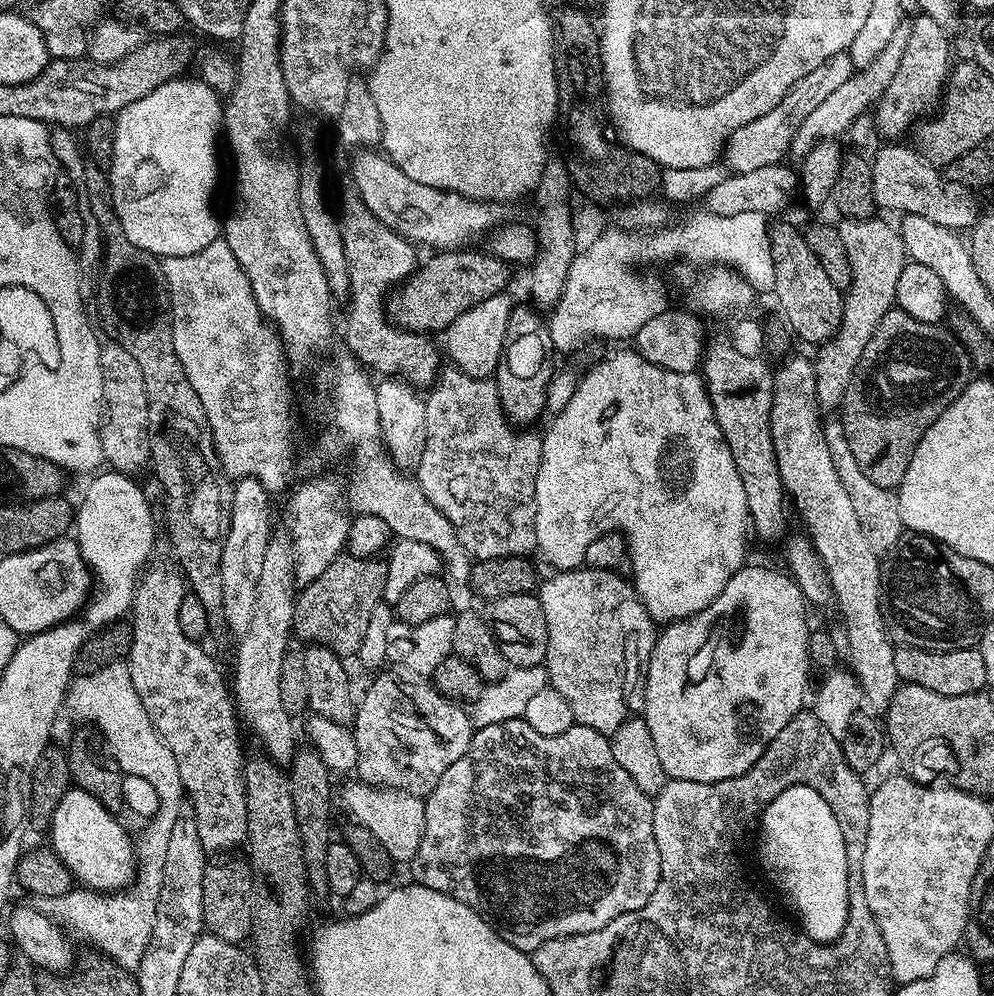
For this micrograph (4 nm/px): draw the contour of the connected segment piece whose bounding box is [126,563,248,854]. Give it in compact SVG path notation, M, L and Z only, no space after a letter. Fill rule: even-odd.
M160 564L153 572L145 571L135 585L130 609L134 642L126 663L130 675L135 677L138 698L142 698L142 706L146 706L146 714L150 714L154 730L166 742L170 754L174 754L174 762L178 762L178 774L182 778L190 807L196 814L198 838L202 838L202 846L209 854L228 854L248 839L244 789L246 755L240 749L242 728L238 723L234 696L226 683L226 676L224 680L219 666L200 649L203 647L197 641L182 634L182 625L178 623L178 606L182 606L182 598L186 595L186 581L169 564Z

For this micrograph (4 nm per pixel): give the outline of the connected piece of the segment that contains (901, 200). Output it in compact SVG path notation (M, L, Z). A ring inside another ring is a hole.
M888 142L885 143L871 157L870 163L873 178L873 202L877 209L885 208L888 212L900 212L904 216L921 216L922 218L930 218L930 222L938 222L938 226L946 226L953 230L971 229L972 225L978 219L978 211L976 212L976 204L970 197L964 196L965 189L955 182L943 180L941 169L935 164L925 160L913 147L903 148L903 143Z

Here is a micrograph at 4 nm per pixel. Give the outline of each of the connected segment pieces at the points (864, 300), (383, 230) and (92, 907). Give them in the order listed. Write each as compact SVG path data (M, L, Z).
M841 219L838 224L842 246L846 246L852 281L842 296L844 309L838 330L831 340L819 345L817 352L820 353L814 356L816 402L821 409L839 409L846 386L858 366L858 358L862 358L862 350L866 350L870 334L874 334L874 326L878 326L882 314L886 314L896 302L898 278L906 263L904 243L893 225L891 228L886 221L878 219Z
M348 186L348 189L345 190L344 201L341 202L340 208L338 204L338 212L340 229L342 230L342 246L346 246L346 258L348 259L348 269L350 270L348 295L346 297L348 317L344 320L344 340L348 343L349 348L347 348L347 351L365 369L371 370L373 373L384 372L380 374L388 378L407 380L417 390L427 389L441 371L441 349L439 347L436 349L428 341L431 339L427 335L419 332L406 332L391 323L386 315L386 304L384 301L390 290L395 289L397 285L407 280L416 271L418 267L418 259L416 260L417 249L407 238L400 236L394 230L390 230L390 226L386 226L378 218L374 218L374 214L370 214L366 202L362 202L362 198L357 194L355 187Z
M149 819L143 826L145 828L141 830L140 837L134 840L134 856L138 863L127 890L105 896L92 890L73 890L61 896L37 896L30 904L35 912L40 912L53 924L65 930L72 927L82 939L89 940L98 951L105 952L115 967L125 970L139 969L150 942L166 866L166 845L170 843L170 834L174 831L172 820Z

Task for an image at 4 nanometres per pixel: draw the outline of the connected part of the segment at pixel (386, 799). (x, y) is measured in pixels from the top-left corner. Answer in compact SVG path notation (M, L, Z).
M359 778L353 781L343 785L346 808L355 813L360 826L370 830L386 846L397 865L407 865L418 854L418 846L422 846L424 800L396 786L369 786Z

